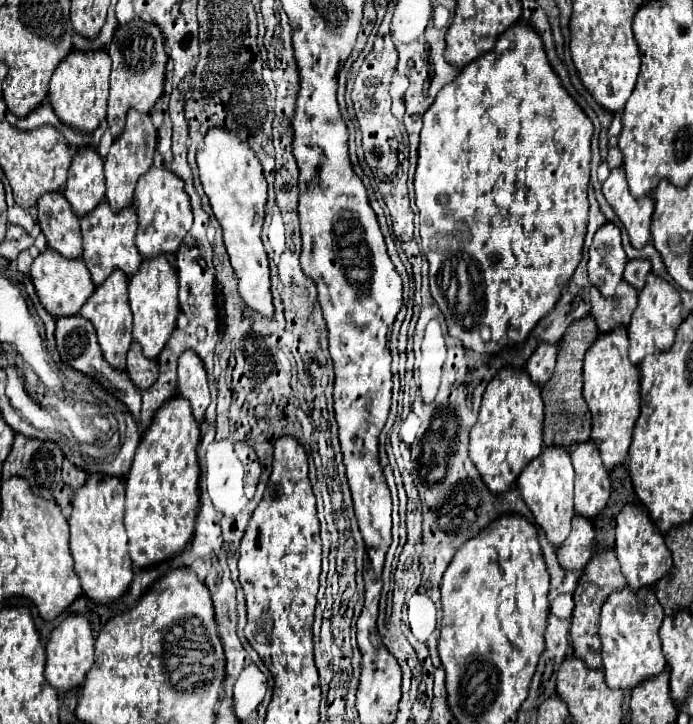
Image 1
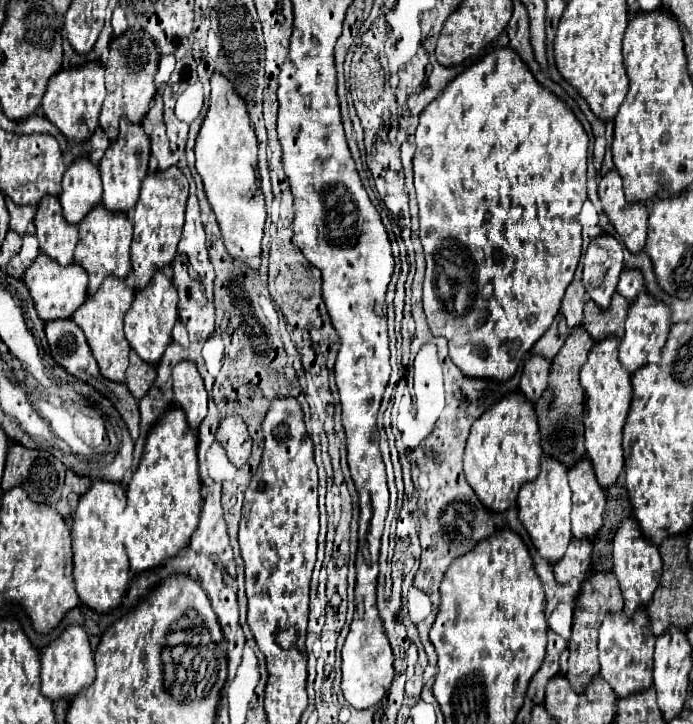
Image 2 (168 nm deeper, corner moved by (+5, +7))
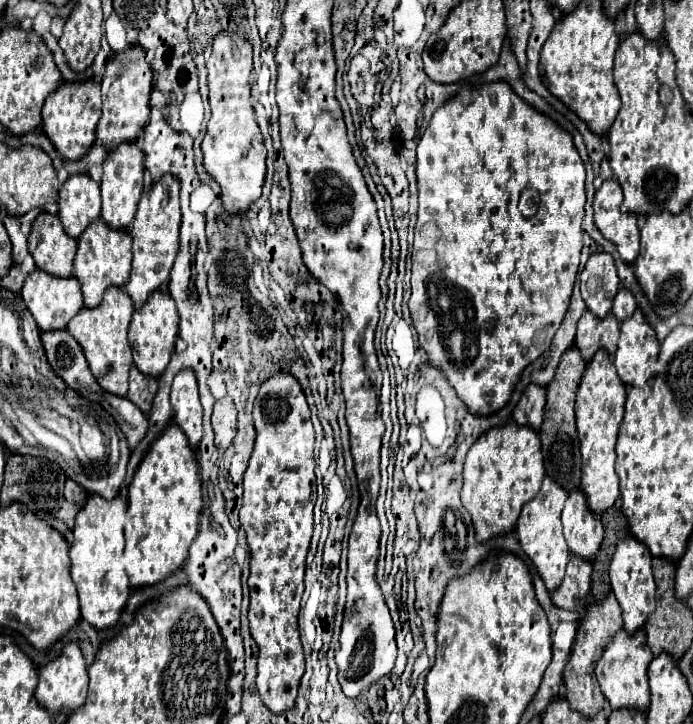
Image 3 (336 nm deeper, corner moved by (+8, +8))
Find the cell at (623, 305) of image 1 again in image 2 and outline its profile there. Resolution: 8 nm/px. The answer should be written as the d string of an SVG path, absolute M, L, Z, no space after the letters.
M615 292L611 306L607 310L601 310L593 300L585 304L585 314L583 314L583 328L591 332L591 338L603 340L607 336L617 336L621 338L625 332L625 318L627 318L627 308L629 302L627 298L619 296Z

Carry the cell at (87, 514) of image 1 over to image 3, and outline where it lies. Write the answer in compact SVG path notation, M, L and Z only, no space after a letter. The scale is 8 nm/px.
M90 495L86 507L76 517L74 543L70 545L70 574L78 589L82 619L88 621L94 629L106 629L116 625L130 597L130 583L124 561L126 549L124 525L126 525L126 503L120 497L108 501L100 495Z

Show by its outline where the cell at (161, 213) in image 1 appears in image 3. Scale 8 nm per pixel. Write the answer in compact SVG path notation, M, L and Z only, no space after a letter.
M162 175L158 183L142 193L136 217L132 221L130 237L134 239L134 259L126 293L134 301L134 309L140 309L148 301L148 295L152 295L152 291L158 291L164 283L168 283L170 269L180 247L180 201L178 179L174 175Z

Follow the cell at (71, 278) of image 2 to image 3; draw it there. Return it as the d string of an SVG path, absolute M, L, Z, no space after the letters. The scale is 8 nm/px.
M36 269L34 273L28 275L24 287L22 287L22 299L28 307L28 311L32 313L32 317L36 319L36 325L40 331L54 331L54 329L66 329L68 321L84 307L82 303L82 291L80 291L80 283L70 277L70 279L60 279L60 277L52 277L40 269Z

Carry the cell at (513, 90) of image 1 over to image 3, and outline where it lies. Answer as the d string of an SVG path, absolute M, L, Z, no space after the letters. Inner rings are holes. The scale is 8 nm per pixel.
M496 81L490 85L482 85L478 89L462 89L456 97L446 101L430 121L430 127L422 135L418 143L418 219L414 227L414 245L412 245L412 295L408 301L412 325L418 331L420 345L428 355L428 365L438 367L456 395L464 401L468 411L476 415L492 415L502 409L510 397L518 381L522 379L524 369L536 361L552 343L570 303L570 295L576 283L576 271L580 265L582 251L582 217L584 217L584 163L572 143L572 137L560 129L552 119L538 113L534 107L524 103L508 83ZM524 189L534 189L538 193L538 211L532 217L522 217L518 213L518 201Z

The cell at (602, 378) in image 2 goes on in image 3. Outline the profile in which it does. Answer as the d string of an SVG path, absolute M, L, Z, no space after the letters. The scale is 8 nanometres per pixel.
M598 351L586 365L576 397L576 427L582 455L582 493L586 495L586 503L594 513L604 513L606 509L610 509L620 495L618 475L614 471L614 445L624 415L624 403L626 387L624 383L620 383L610 355L606 351Z

